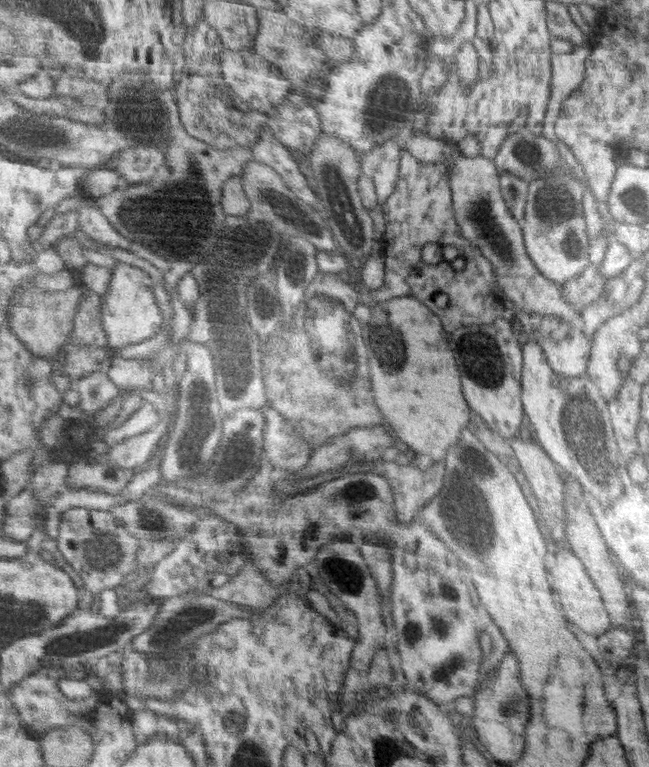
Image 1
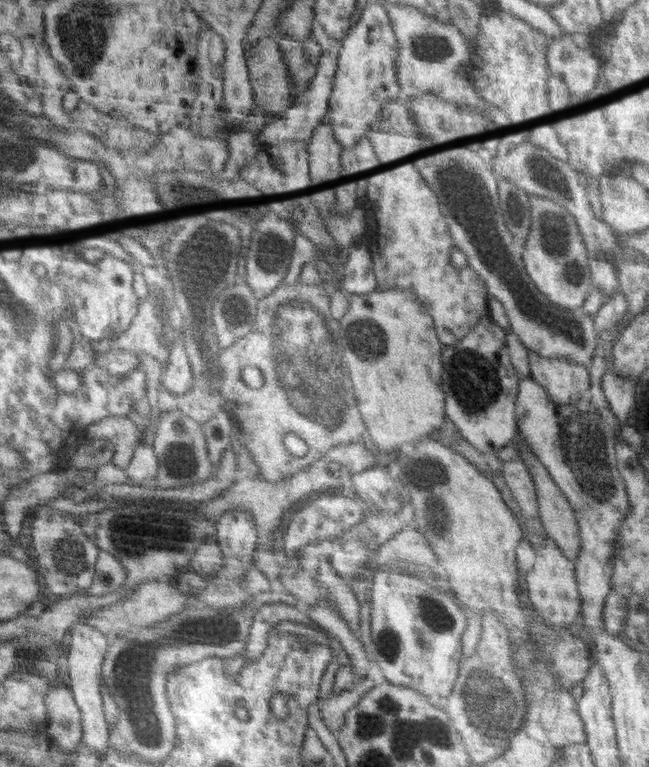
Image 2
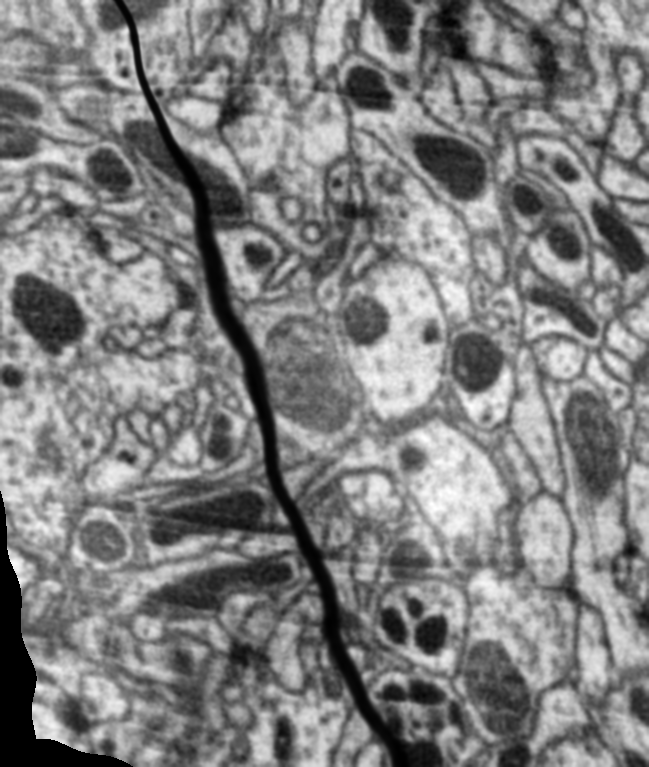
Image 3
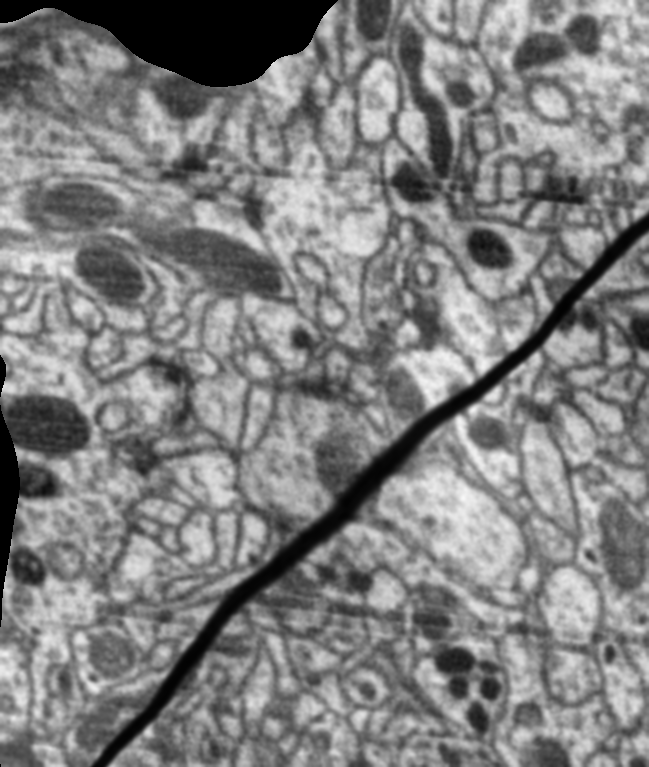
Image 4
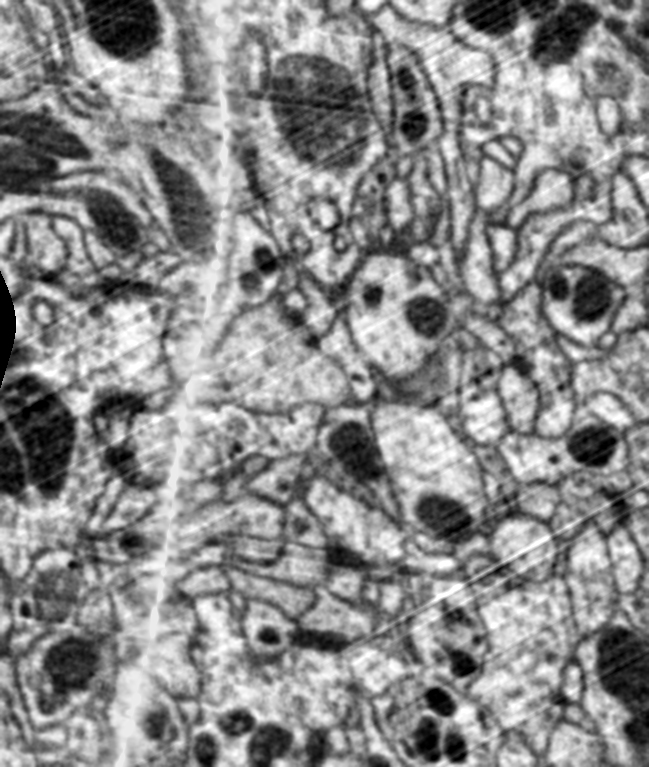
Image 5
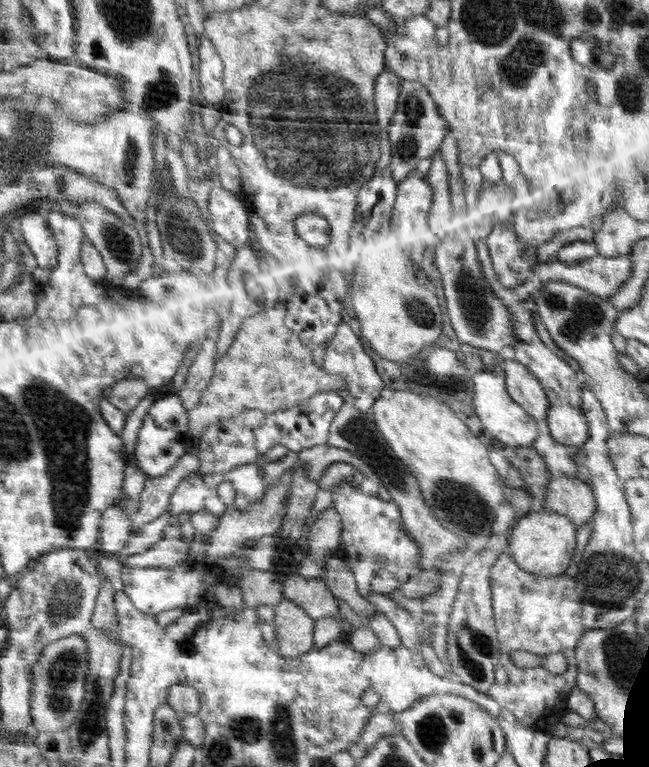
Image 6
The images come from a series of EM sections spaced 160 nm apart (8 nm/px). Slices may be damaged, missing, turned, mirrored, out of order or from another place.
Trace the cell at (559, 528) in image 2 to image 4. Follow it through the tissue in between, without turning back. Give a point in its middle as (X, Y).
(546, 474)

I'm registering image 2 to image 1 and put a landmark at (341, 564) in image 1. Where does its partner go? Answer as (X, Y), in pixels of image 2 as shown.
(315, 583)

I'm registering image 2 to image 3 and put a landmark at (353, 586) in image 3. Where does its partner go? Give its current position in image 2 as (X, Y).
(348, 592)

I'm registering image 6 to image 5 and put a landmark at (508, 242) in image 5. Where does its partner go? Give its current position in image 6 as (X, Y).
(503, 250)

